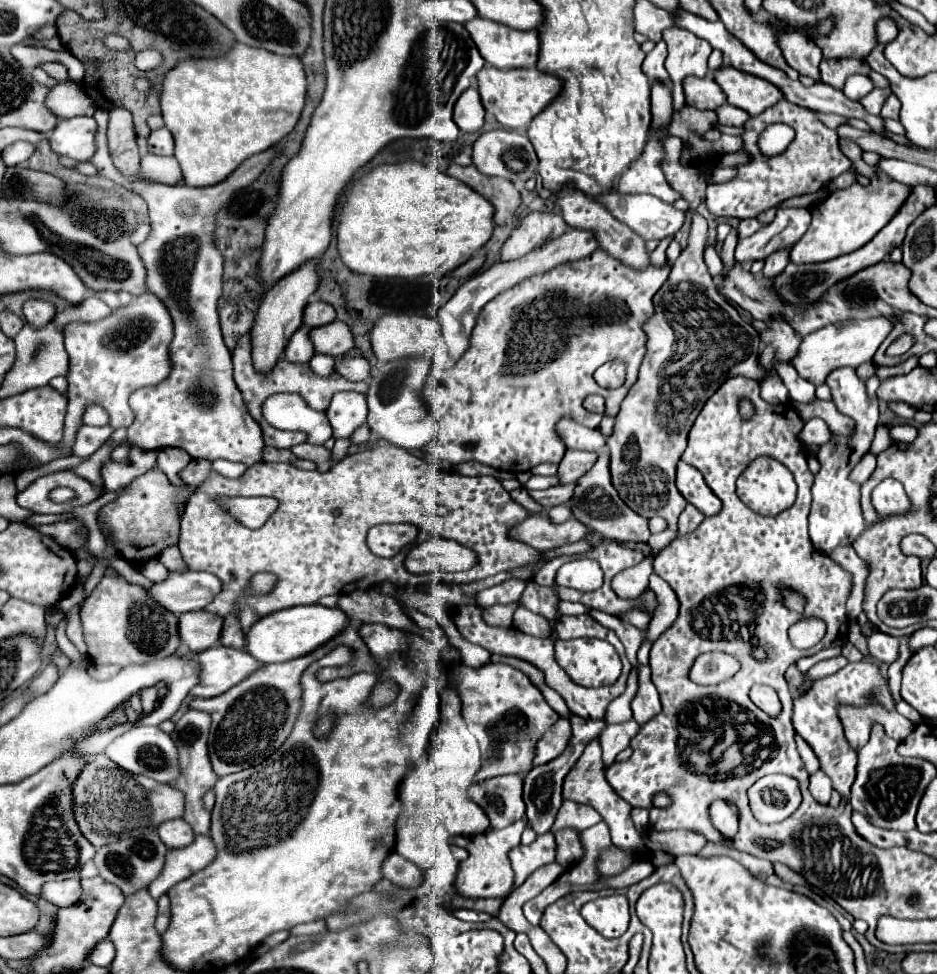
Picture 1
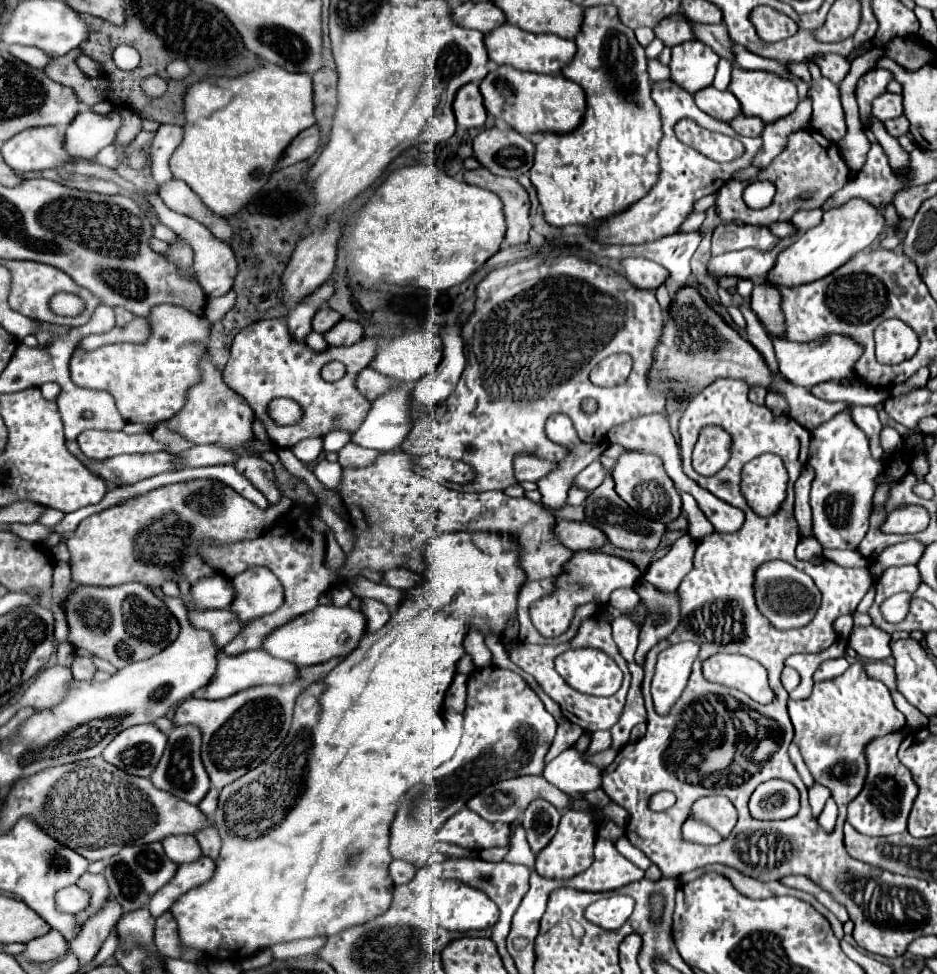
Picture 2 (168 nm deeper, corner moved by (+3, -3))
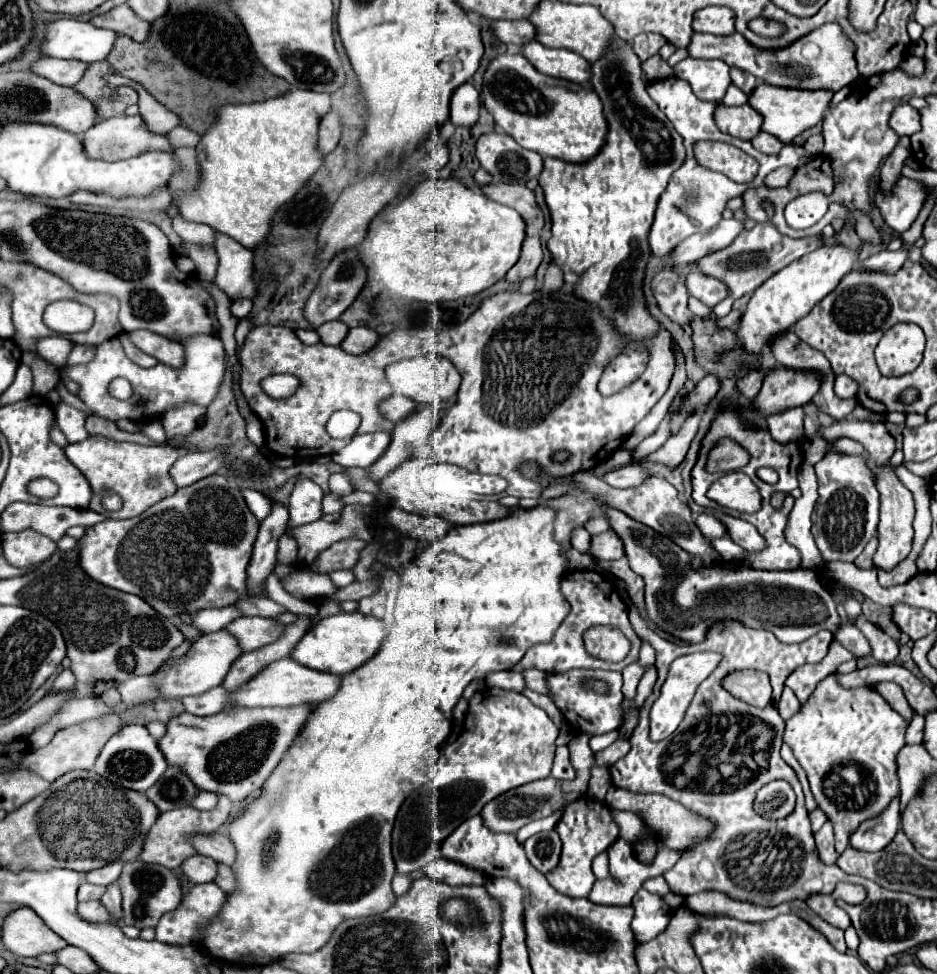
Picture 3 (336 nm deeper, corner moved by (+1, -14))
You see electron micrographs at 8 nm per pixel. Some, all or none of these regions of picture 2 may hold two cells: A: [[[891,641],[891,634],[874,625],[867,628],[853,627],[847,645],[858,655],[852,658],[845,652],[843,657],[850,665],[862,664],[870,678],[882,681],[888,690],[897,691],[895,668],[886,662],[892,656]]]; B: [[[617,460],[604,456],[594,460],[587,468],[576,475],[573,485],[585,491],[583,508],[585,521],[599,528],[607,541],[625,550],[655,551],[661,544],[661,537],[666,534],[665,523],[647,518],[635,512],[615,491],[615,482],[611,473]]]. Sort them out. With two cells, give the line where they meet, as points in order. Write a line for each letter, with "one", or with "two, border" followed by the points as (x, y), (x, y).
A: two, border (857, 657), (869, 661), (882, 659), (885, 661)
B: two, border (599, 459), (601, 468), (605, 473), (604, 478), (594, 489), (586, 494)

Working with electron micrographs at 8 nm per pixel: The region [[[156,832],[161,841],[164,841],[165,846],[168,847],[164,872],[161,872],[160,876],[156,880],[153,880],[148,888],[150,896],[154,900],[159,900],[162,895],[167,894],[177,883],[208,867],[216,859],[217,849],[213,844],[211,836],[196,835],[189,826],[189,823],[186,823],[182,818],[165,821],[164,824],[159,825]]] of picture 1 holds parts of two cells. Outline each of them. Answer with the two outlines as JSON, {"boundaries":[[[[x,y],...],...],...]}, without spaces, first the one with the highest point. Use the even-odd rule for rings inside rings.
{"boundaries":[[[[182,818],[165,821],[164,824],[159,825],[156,832],[168,849],[188,848],[193,844],[196,836],[189,823],[186,823]]],[[[196,835],[193,844],[183,849],[168,849],[164,872],[149,885],[148,892],[159,900],[173,886],[208,867],[216,859],[217,849],[211,836]]]]}

